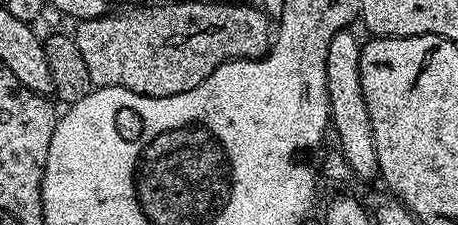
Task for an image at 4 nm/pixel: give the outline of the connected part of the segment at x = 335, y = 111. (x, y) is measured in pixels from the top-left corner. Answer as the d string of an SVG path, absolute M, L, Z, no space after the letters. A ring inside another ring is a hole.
M349 29L336 32L332 44L328 44L326 57L326 91L330 101L332 134L338 137L337 149L342 152L352 172L359 179L378 174L376 140L372 136L372 116L368 116L368 104L364 104L364 88L360 88L360 52L362 42Z

